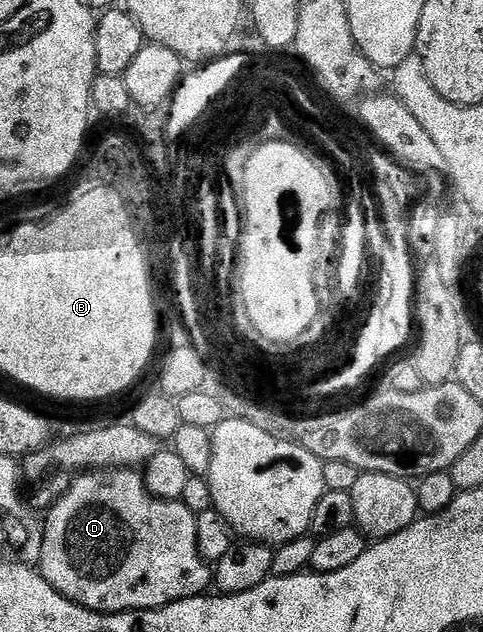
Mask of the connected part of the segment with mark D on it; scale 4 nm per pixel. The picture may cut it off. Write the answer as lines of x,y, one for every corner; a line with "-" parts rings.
95,469
89,473
83,473
75,479
74,484
59,497
49,511
45,512
46,531
41,532
42,552
38,567
48,583
68,601
83,607
88,611
94,611
100,615
122,615
125,611
155,611
161,607
172,605
176,601
195,599
197,595
207,594
212,587
212,567
205,559
200,557
200,549
196,545
196,521
194,515
180,501
167,501
155,499
146,491
146,480
134,469

